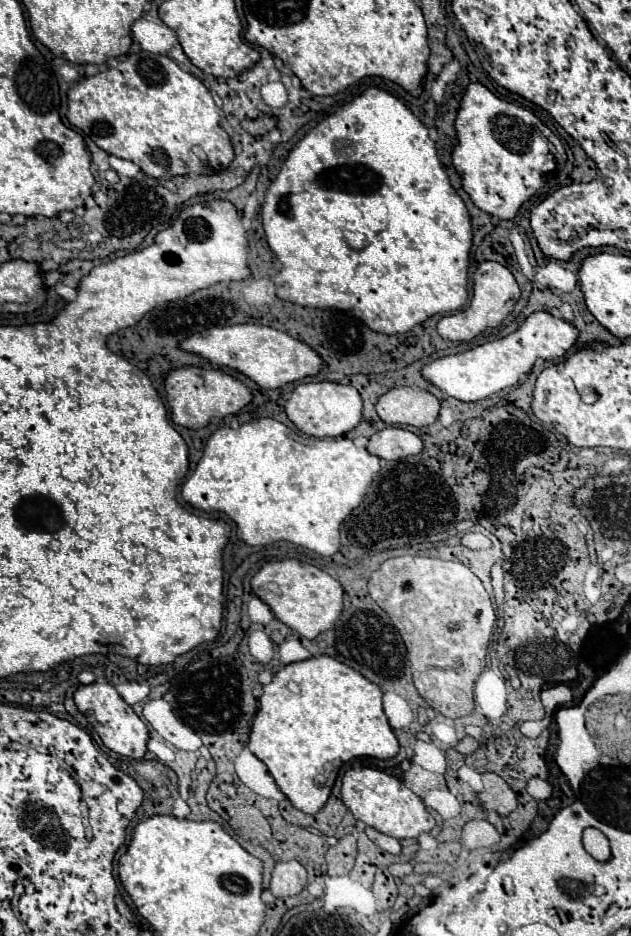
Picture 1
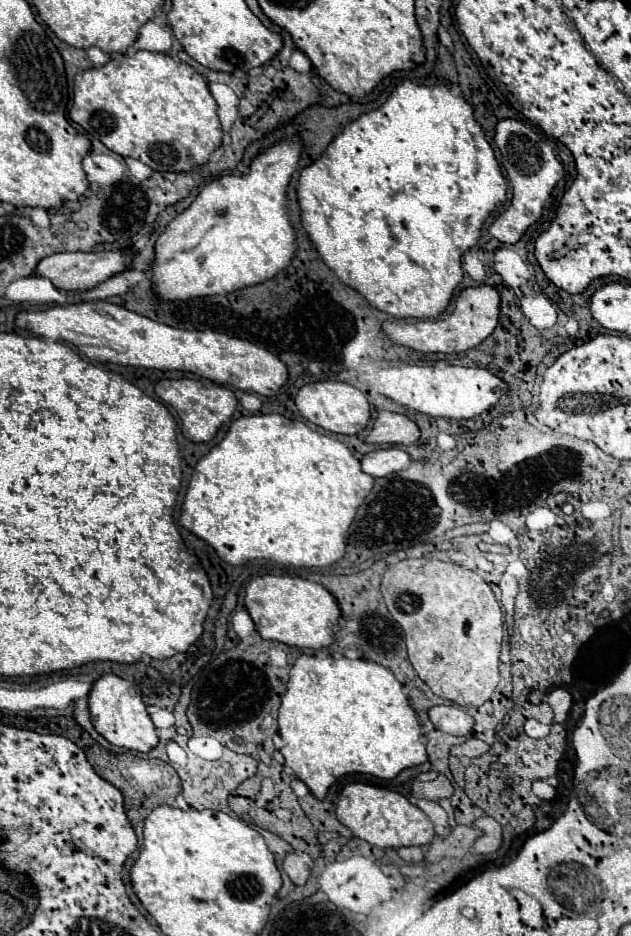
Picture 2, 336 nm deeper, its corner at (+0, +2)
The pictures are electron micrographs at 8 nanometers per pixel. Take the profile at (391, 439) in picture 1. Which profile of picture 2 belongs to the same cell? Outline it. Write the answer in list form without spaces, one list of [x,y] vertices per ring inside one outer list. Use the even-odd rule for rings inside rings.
[[[389,446],[389,448],[377,448],[369,454],[365,454],[361,458],[361,468],[363,472],[371,474],[371,476],[387,476],[399,470],[405,470],[411,464],[411,458],[405,450],[397,448],[397,446]]]

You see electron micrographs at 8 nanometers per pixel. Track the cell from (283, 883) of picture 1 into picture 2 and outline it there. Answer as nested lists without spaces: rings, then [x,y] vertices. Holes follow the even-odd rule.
[[[291,852],[291,854],[287,854],[285,860],[283,860],[283,870],[285,870],[285,874],[287,874],[287,876],[291,878],[291,882],[297,884],[297,886],[303,886],[303,884],[307,882],[309,872],[311,872],[311,866],[313,866],[313,862],[311,862],[309,854],[305,854],[305,852]]]

